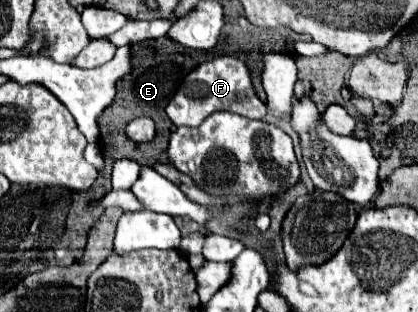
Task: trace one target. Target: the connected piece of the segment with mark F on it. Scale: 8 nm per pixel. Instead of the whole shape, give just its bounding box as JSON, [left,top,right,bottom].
[167,57,265,127]

